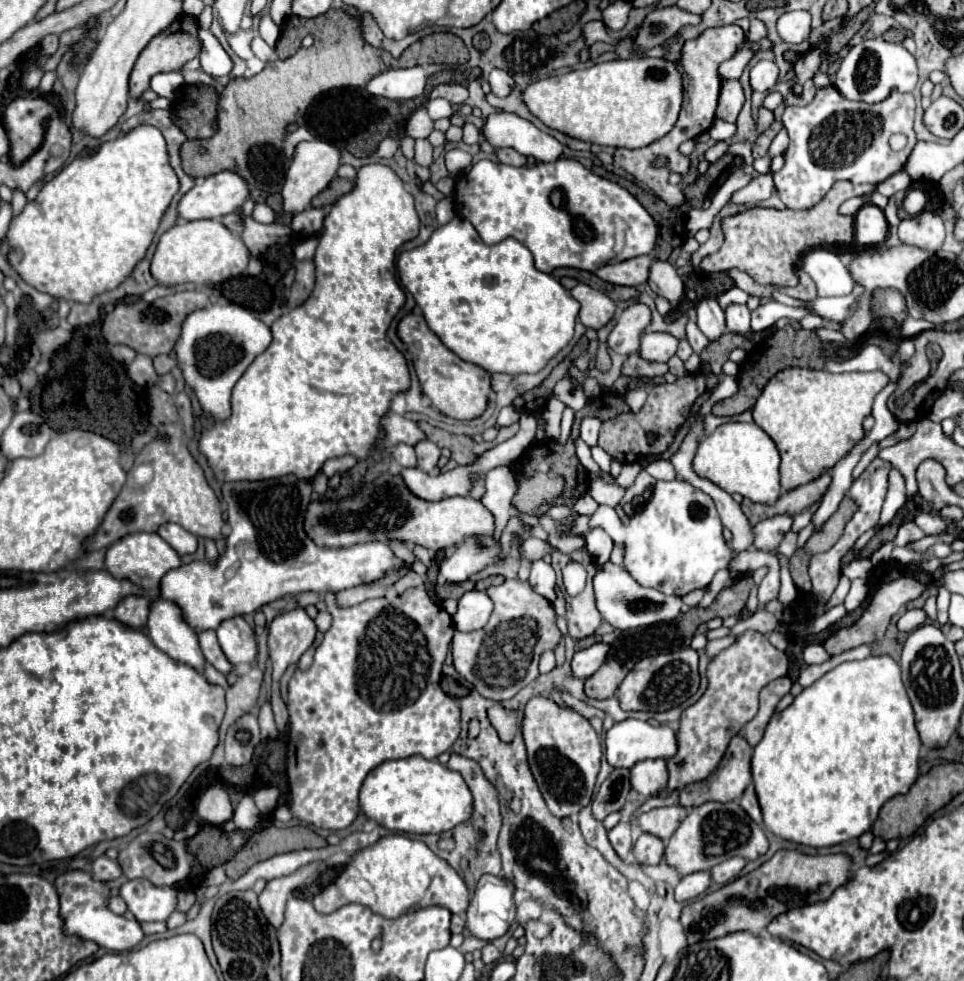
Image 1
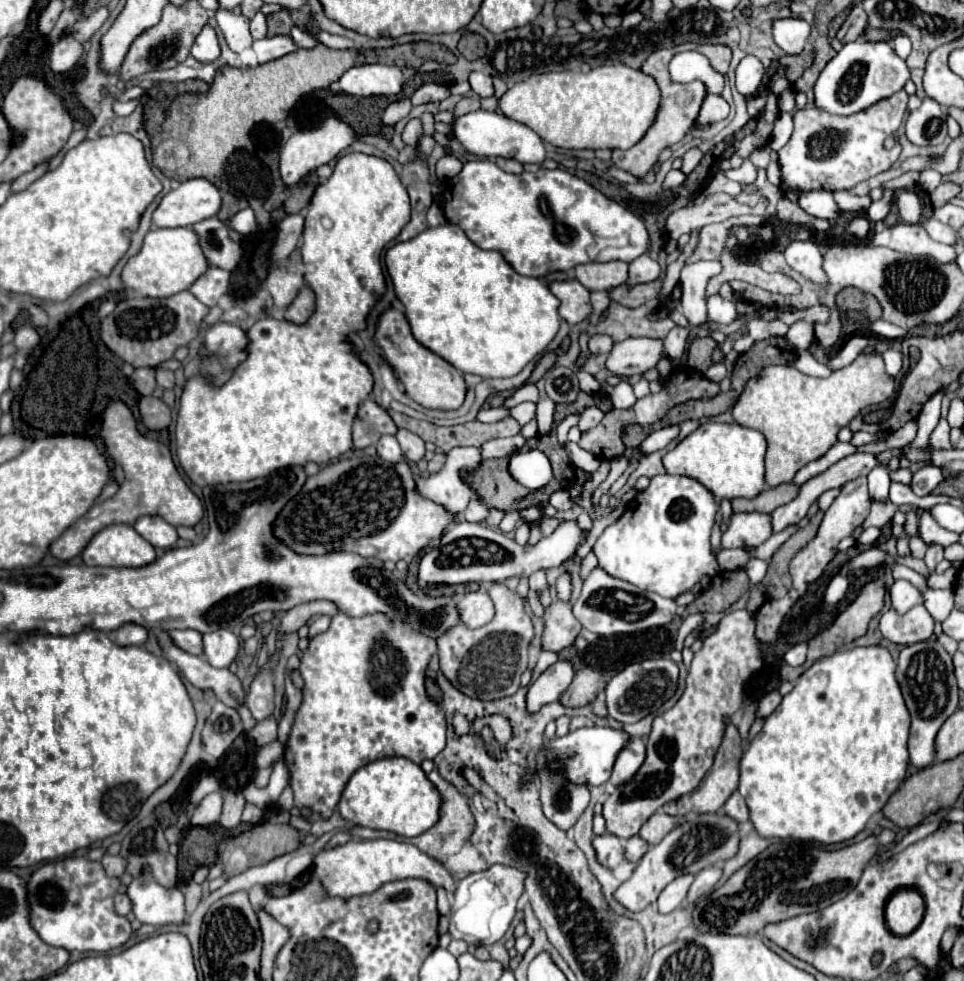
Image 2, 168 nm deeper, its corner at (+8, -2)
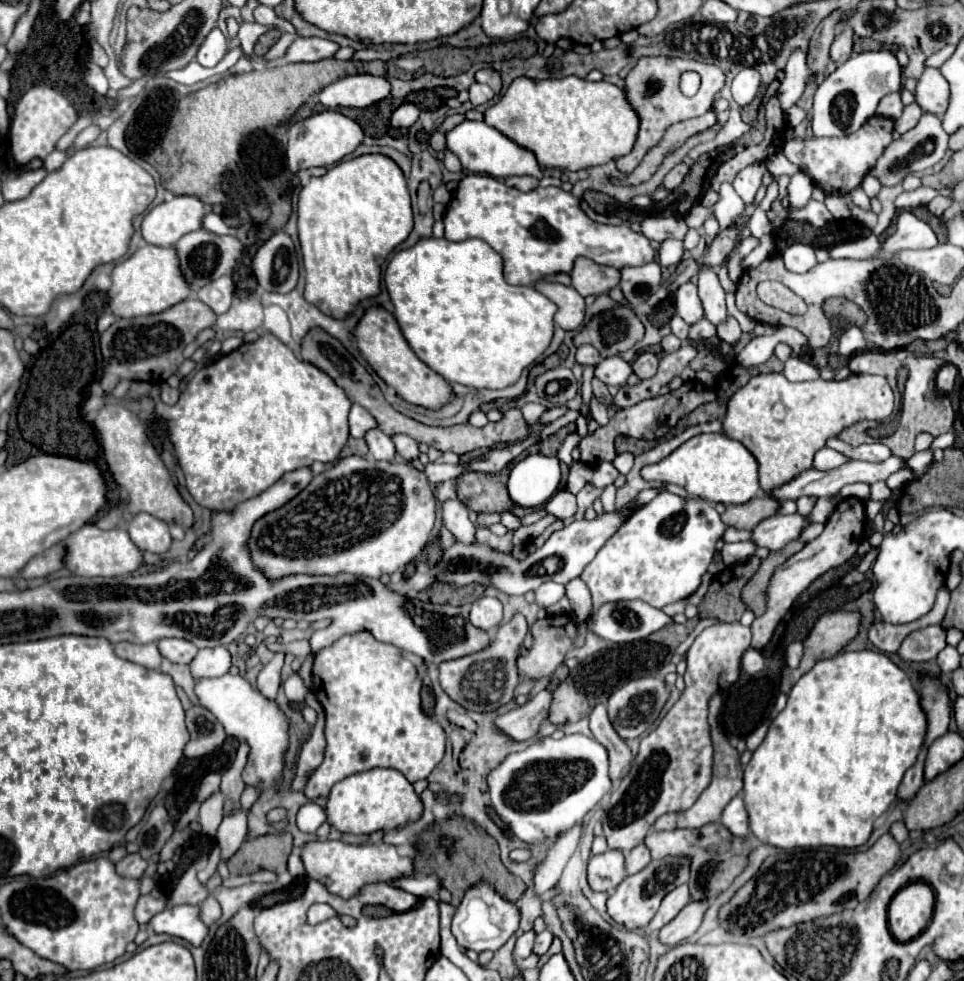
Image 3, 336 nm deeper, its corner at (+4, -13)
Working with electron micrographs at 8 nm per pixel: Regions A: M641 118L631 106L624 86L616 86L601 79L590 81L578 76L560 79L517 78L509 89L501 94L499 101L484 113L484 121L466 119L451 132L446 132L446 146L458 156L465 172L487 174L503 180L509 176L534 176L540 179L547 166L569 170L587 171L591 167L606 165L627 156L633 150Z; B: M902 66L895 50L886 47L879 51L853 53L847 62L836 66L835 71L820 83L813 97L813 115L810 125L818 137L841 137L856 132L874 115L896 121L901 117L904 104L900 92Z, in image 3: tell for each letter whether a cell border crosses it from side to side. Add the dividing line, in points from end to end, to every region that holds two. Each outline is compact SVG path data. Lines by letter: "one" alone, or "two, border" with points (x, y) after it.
A: two, border (483, 121), (529, 149), (534, 154), (536, 161), (545, 170)
B: two, border (898, 93), (896, 91), (887, 93), (878, 102), (875, 110), (876, 114)

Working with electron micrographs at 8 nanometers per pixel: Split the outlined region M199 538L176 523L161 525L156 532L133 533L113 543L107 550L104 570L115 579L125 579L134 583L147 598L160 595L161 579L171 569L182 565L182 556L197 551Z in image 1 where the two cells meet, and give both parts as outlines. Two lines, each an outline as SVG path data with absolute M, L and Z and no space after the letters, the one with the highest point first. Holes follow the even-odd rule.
M176 523L161 525L156 531L159 536L175 549L179 556L192 555L197 551L199 538Z
M142 532L127 535L117 543L111 544L105 557L104 570L110 572L115 579L131 581L147 598L154 599L160 595L161 579L168 571L181 565L182 556L179 556L157 532Z

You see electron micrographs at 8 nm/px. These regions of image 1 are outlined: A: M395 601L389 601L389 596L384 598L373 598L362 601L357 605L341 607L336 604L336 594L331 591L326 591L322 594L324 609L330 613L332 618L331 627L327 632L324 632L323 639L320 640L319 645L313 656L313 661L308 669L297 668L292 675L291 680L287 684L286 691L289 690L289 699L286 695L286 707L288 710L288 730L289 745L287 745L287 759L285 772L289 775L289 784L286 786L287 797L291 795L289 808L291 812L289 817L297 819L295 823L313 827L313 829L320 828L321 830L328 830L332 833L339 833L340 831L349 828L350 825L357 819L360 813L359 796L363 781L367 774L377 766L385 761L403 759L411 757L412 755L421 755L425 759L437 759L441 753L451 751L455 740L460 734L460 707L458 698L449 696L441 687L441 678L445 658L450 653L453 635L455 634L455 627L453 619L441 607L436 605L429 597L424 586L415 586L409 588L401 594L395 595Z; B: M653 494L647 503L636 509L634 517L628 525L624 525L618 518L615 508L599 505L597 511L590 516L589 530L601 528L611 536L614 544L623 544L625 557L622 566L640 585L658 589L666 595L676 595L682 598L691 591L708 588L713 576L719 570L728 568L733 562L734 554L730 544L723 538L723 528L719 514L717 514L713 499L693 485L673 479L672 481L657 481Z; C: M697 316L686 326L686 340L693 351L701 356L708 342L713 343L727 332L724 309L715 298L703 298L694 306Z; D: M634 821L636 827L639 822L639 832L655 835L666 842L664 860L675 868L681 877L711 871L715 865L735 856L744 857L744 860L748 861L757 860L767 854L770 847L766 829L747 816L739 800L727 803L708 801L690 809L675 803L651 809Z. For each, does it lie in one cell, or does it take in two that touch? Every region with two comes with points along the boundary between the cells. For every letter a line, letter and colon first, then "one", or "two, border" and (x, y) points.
A: one
B: one
C: two, border (694, 318), (698, 329), (708, 341)
D: two, border (689, 809), (669, 837), (668, 842)

